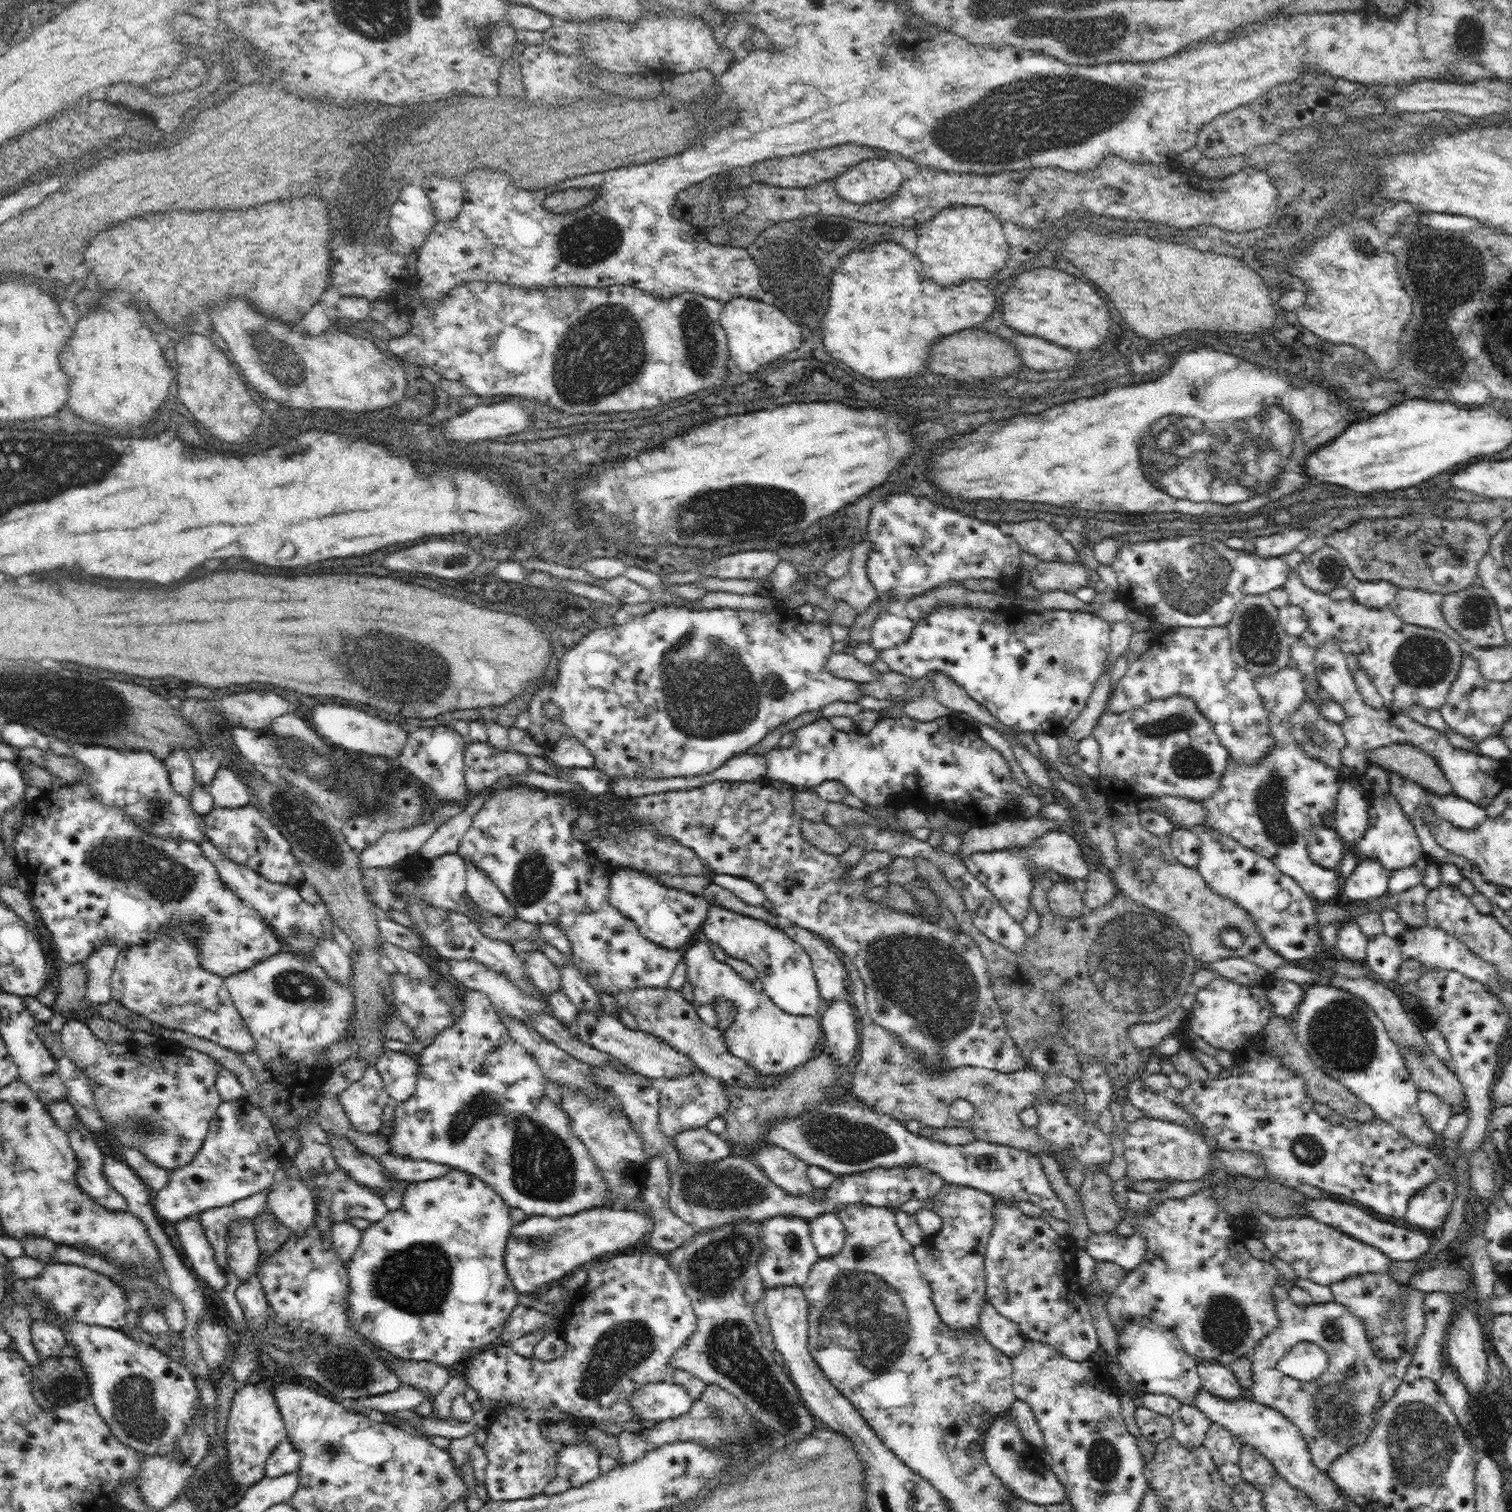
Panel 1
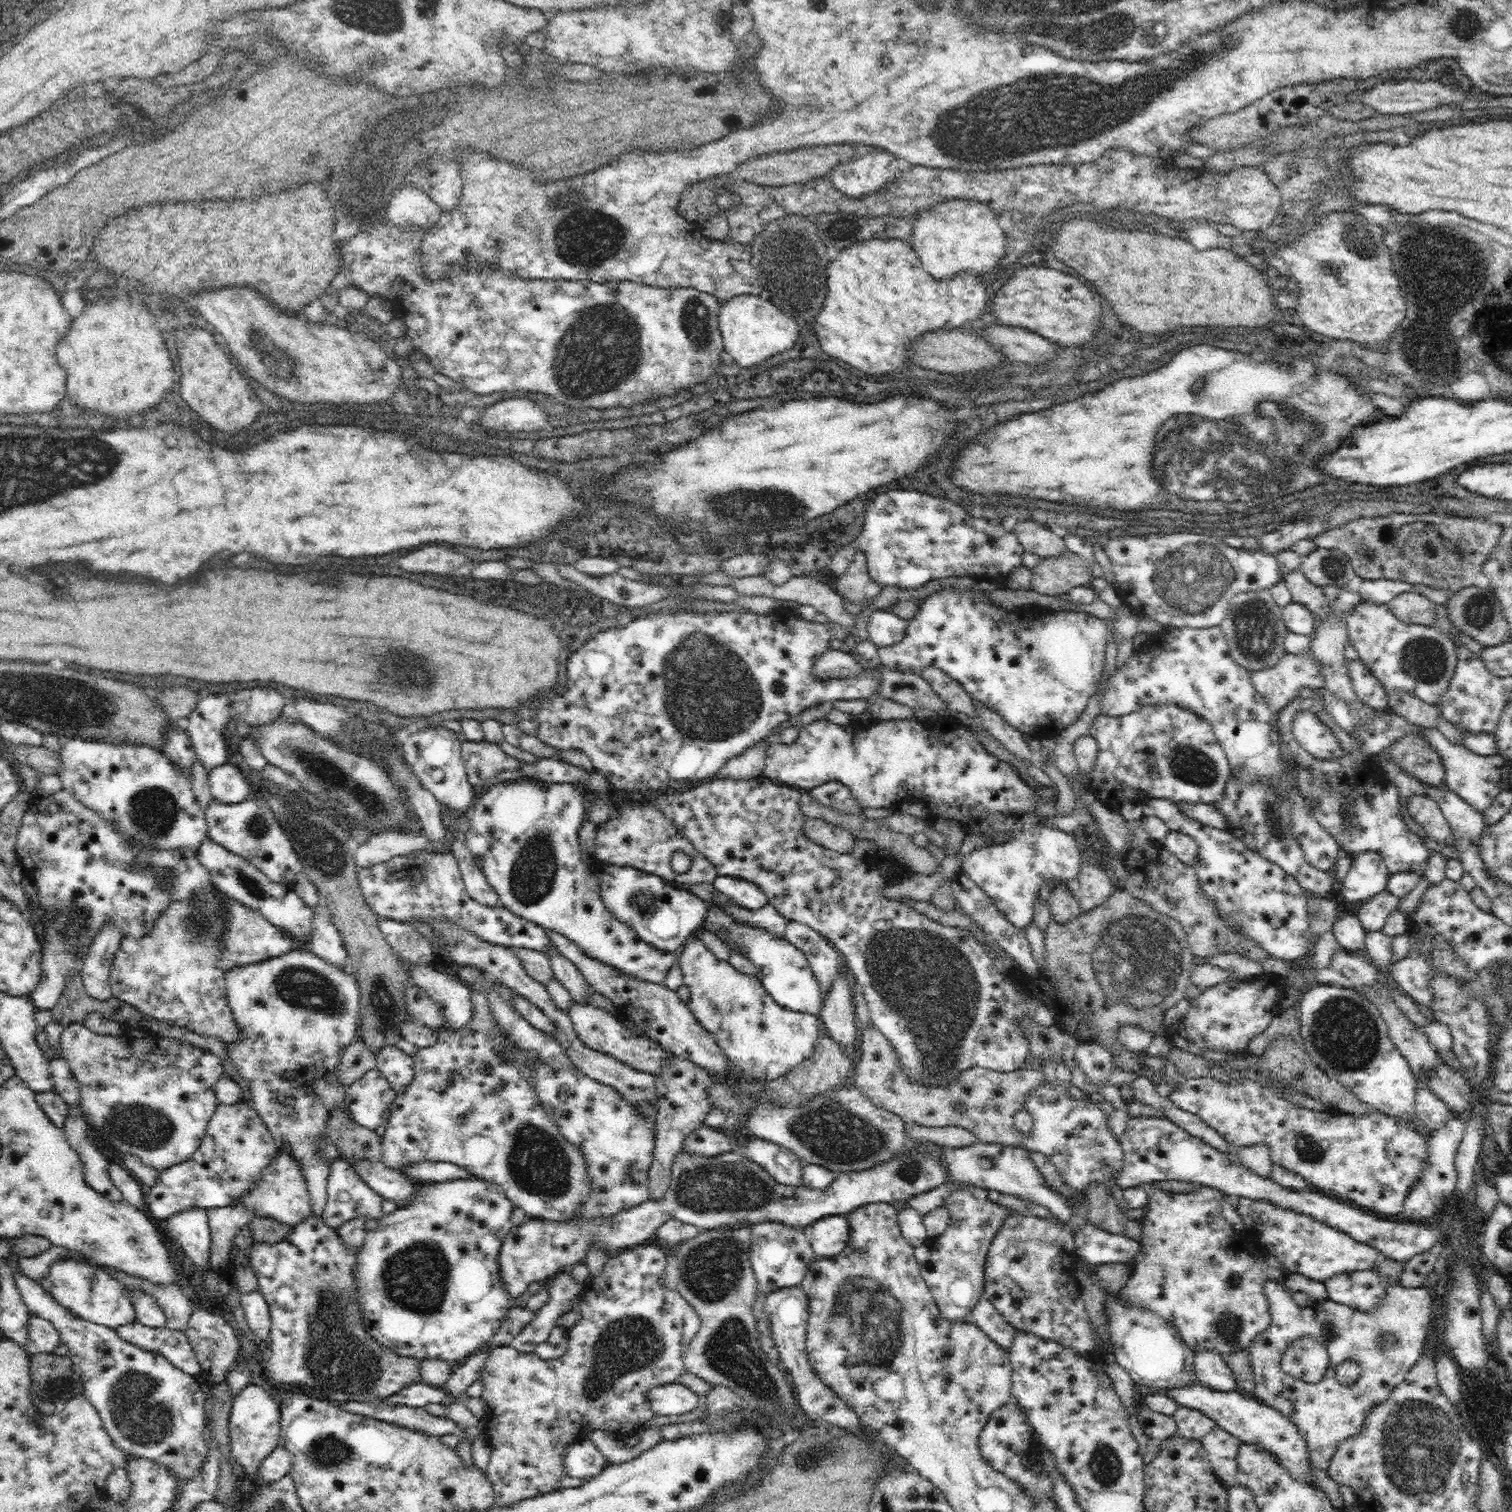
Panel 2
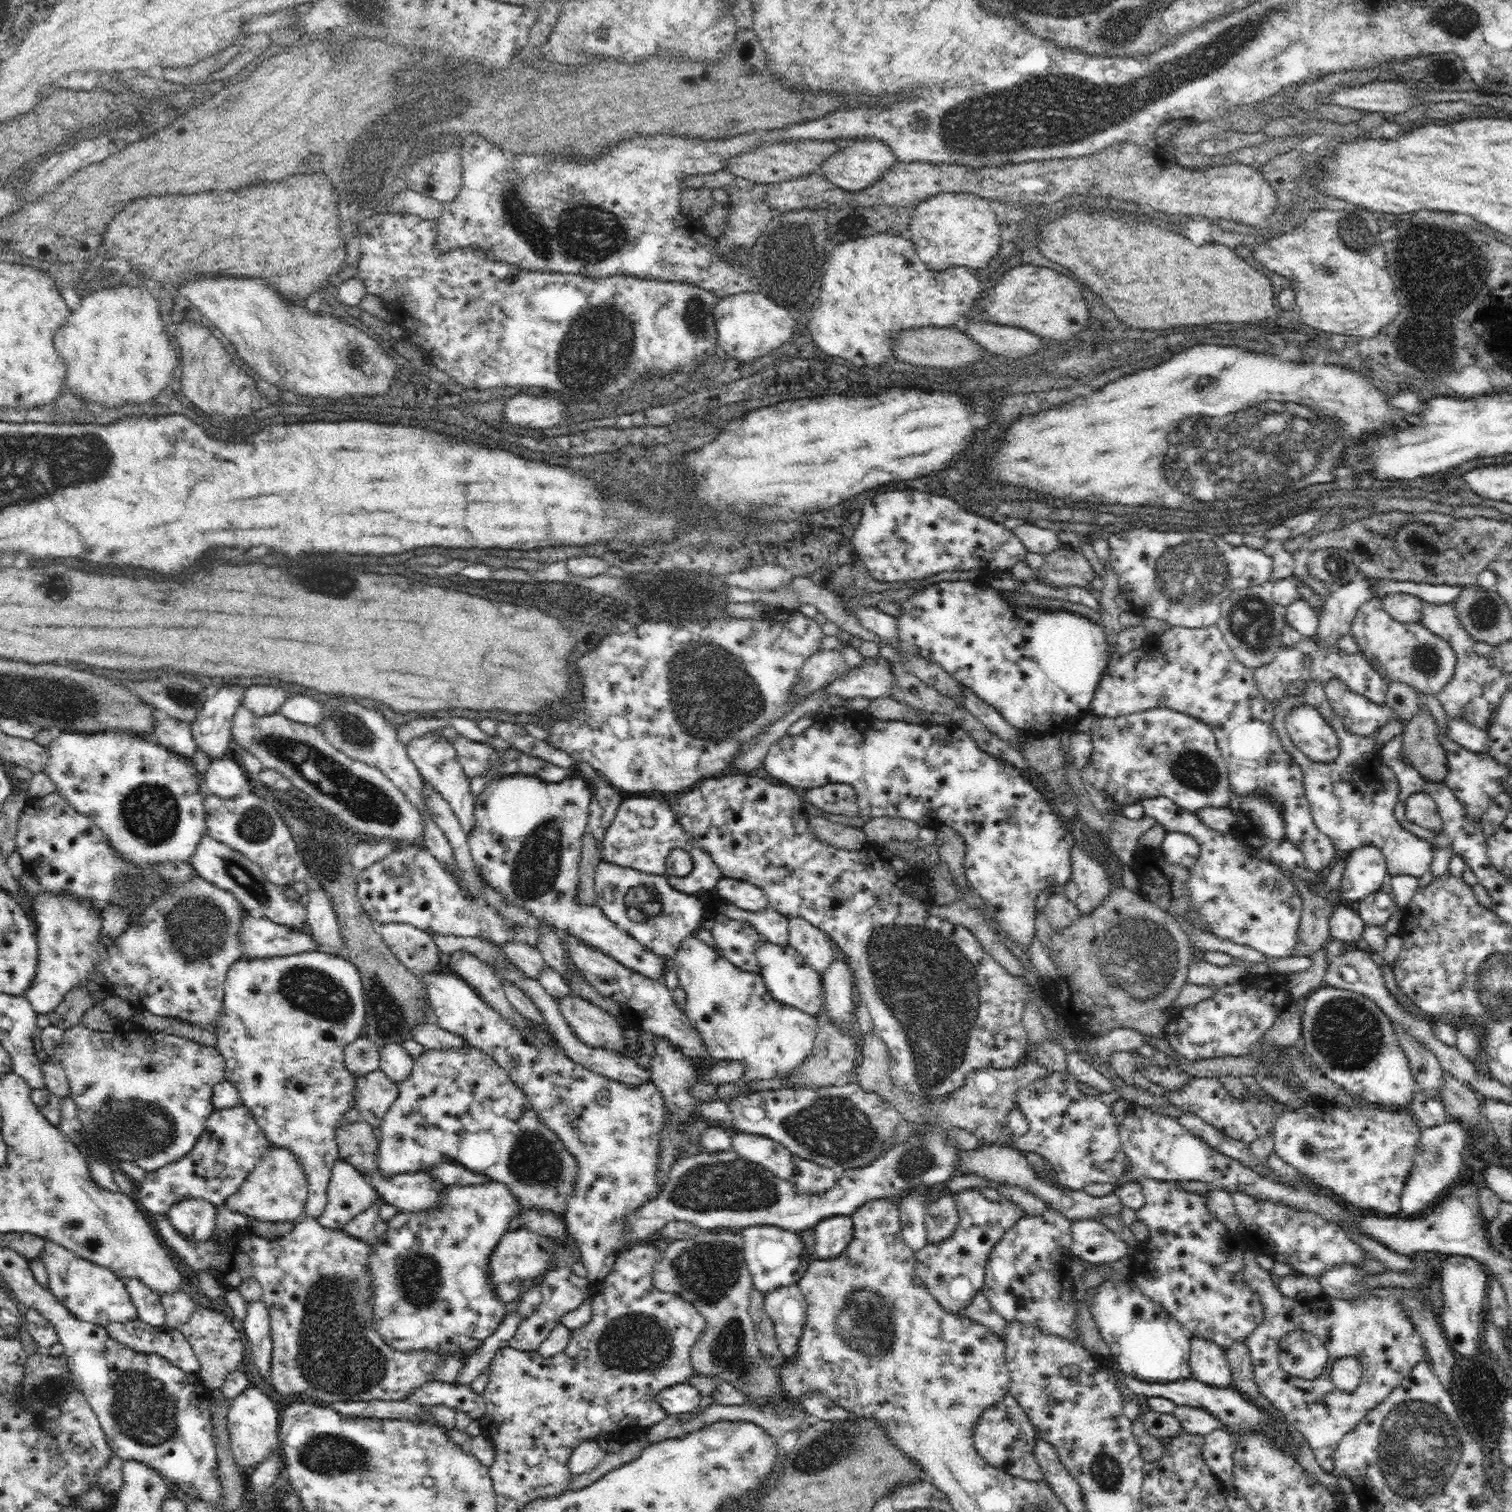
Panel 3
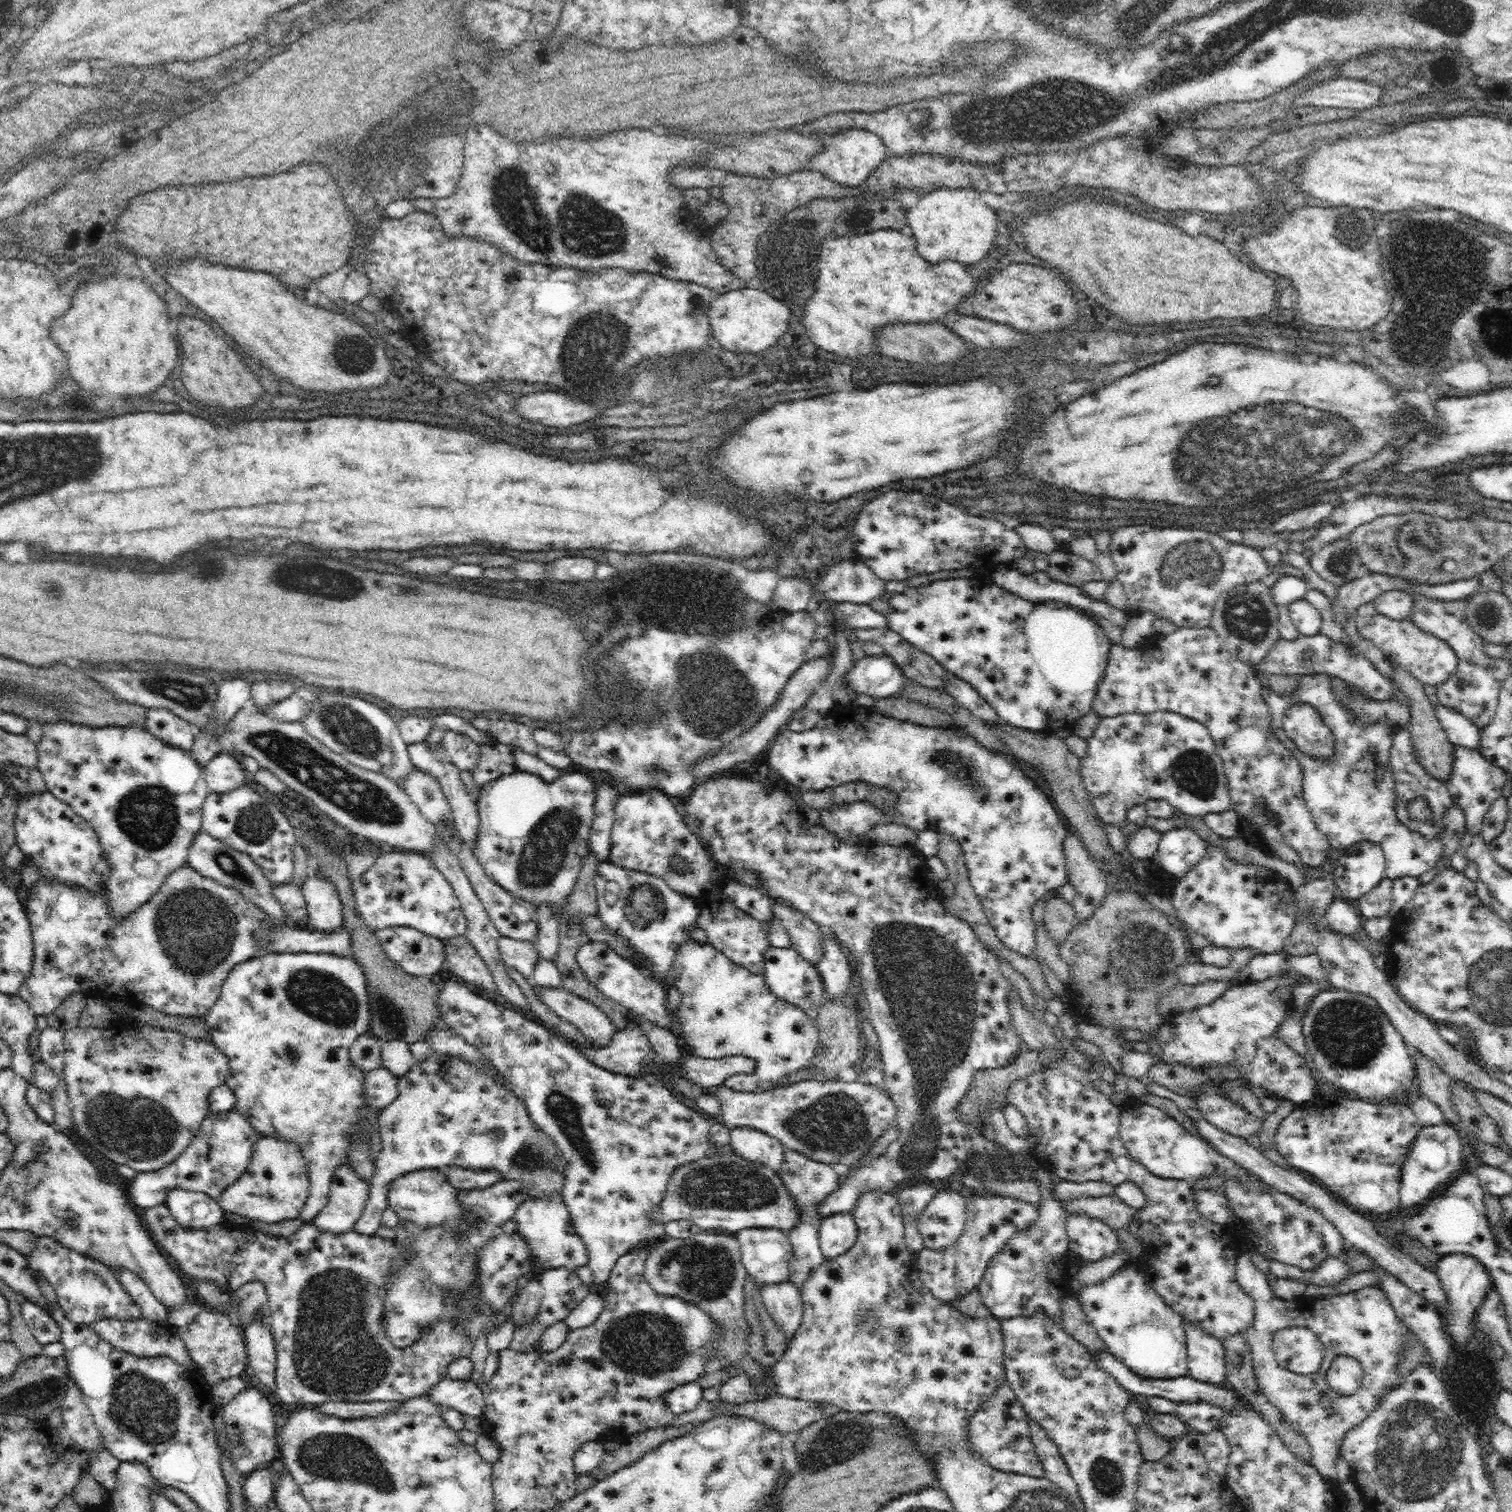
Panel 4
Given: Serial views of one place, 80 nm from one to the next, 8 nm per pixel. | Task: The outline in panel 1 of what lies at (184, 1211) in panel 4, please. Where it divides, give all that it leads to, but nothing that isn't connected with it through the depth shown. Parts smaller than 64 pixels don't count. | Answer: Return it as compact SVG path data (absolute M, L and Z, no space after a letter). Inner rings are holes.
M198 1215L184 1217L175 1224L176 1232L197 1275L202 1277L218 1294L225 1287L230 1273L218 1266L212 1244L198 1221Z

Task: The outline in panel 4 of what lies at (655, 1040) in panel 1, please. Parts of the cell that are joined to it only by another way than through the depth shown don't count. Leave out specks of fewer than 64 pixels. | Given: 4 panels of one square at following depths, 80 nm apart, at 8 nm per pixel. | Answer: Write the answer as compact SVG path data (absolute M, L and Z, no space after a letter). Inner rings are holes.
M538 987L535 990L540 1001L565 1021L572 1023L588 1042L596 1047L606 1047L616 1032L612 1020L598 1006L565 990Z

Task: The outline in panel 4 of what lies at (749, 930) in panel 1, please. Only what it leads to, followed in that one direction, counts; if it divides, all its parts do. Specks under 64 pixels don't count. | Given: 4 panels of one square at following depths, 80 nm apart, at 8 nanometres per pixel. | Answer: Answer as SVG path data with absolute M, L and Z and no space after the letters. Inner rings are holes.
M770 946L764 952L764 978L770 991L789 1004L800 1008L808 1017L817 1022L819 1009L825 1004L825 989L819 970L808 962L794 947L776 948Z

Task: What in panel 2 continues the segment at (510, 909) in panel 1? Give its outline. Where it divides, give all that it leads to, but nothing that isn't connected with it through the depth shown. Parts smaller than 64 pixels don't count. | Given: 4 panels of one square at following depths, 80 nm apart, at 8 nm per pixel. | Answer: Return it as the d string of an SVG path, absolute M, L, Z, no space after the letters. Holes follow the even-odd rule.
M442 805L441 817L443 825L451 832L451 852L459 864L468 894L478 904L488 905L490 907L502 907L501 902L499 902L498 893L492 888L486 875L475 861L472 851L466 845L466 832L458 831L454 827L454 824L456 824L456 812Z

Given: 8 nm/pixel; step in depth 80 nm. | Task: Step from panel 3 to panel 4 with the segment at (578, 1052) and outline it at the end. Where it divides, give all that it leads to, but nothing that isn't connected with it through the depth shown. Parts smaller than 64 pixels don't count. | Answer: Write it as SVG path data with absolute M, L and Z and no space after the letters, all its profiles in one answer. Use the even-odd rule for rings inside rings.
M630 1020L623 1030L616 1031L611 1040L606 1047L574 1045L590 1062L608 1072L627 1077L641 1076L646 1071L642 1060L652 1049L646 1033L636 1020Z

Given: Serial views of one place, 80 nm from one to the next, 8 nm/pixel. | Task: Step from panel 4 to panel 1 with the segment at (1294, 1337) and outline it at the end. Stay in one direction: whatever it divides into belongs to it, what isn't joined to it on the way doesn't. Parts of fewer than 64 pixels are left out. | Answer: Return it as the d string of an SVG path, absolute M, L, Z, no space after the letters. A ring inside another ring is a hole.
M1314 1341L1295 1344L1277 1364L1282 1374L1302 1382L1318 1380L1328 1366L1328 1353Z

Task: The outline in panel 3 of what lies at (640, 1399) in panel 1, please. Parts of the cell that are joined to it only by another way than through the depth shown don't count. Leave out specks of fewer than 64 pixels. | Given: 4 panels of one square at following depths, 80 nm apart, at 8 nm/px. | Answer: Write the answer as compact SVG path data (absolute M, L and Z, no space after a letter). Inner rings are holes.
M686 1382L662 1388L656 1396L656 1401L668 1416L676 1416L693 1412L699 1407L700 1398L700 1392Z

